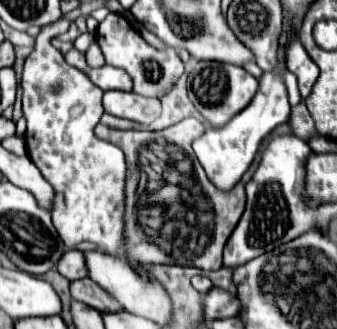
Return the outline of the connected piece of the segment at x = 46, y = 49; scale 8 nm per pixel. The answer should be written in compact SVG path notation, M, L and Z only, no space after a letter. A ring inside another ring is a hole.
M57 20L45 28L41 28L39 36L37 36L37 44L33 48L33 52L27 56L25 60L25 68L23 68L23 78L21 78L21 88L23 88L23 116L27 118L27 134L25 134L25 142L27 142L27 154L29 158L35 162L35 166L41 170L43 178L55 188L55 202L53 202L53 224L61 236L61 240L65 242L67 248L75 248L79 242L93 242L97 244L97 250L105 252L105 254L113 254L113 256L119 256L119 258L125 258L123 254L123 210L125 210L125 156L121 152L121 148L117 148L115 144L111 142L105 142L105 140L99 140L93 132L93 128L97 126L99 118L103 116L103 106L101 106L101 96L103 96L103 90L97 88L81 70L77 70L75 66L69 66L63 58L63 54L51 46L51 38L57 36L57 34L63 34L65 30L69 28L69 22L67 20Z

